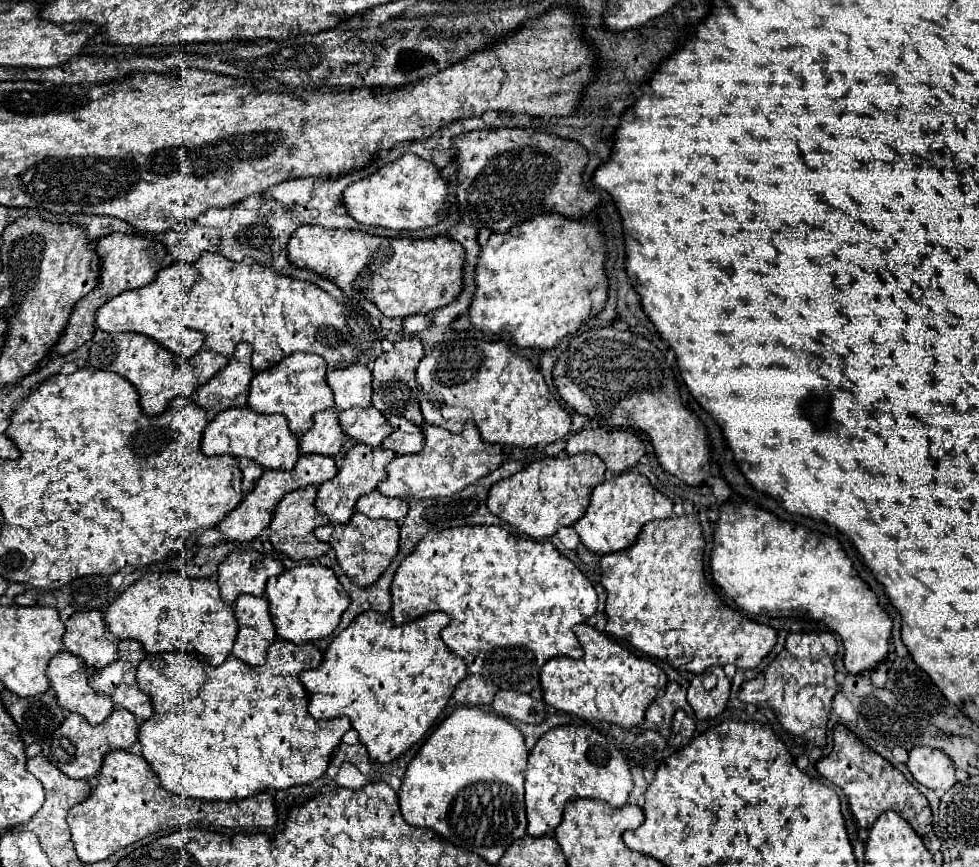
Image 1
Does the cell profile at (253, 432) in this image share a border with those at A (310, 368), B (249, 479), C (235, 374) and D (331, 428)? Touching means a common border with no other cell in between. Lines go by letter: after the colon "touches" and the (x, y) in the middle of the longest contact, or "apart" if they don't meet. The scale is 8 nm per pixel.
A: touches (275, 413)
B: touches (254, 461)
C: touches (230, 408)
D: touches (298, 446)

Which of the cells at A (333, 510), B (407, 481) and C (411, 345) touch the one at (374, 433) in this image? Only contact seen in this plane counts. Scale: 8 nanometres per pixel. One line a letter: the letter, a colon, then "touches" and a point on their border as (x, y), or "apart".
A: touches (367, 445)
B: apart
C: touches (379, 411)

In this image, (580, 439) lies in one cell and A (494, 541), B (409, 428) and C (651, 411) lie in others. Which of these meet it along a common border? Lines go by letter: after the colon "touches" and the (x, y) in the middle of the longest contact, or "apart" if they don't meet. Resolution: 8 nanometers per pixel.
A: apart
B: apart
C: touches (620, 427)

